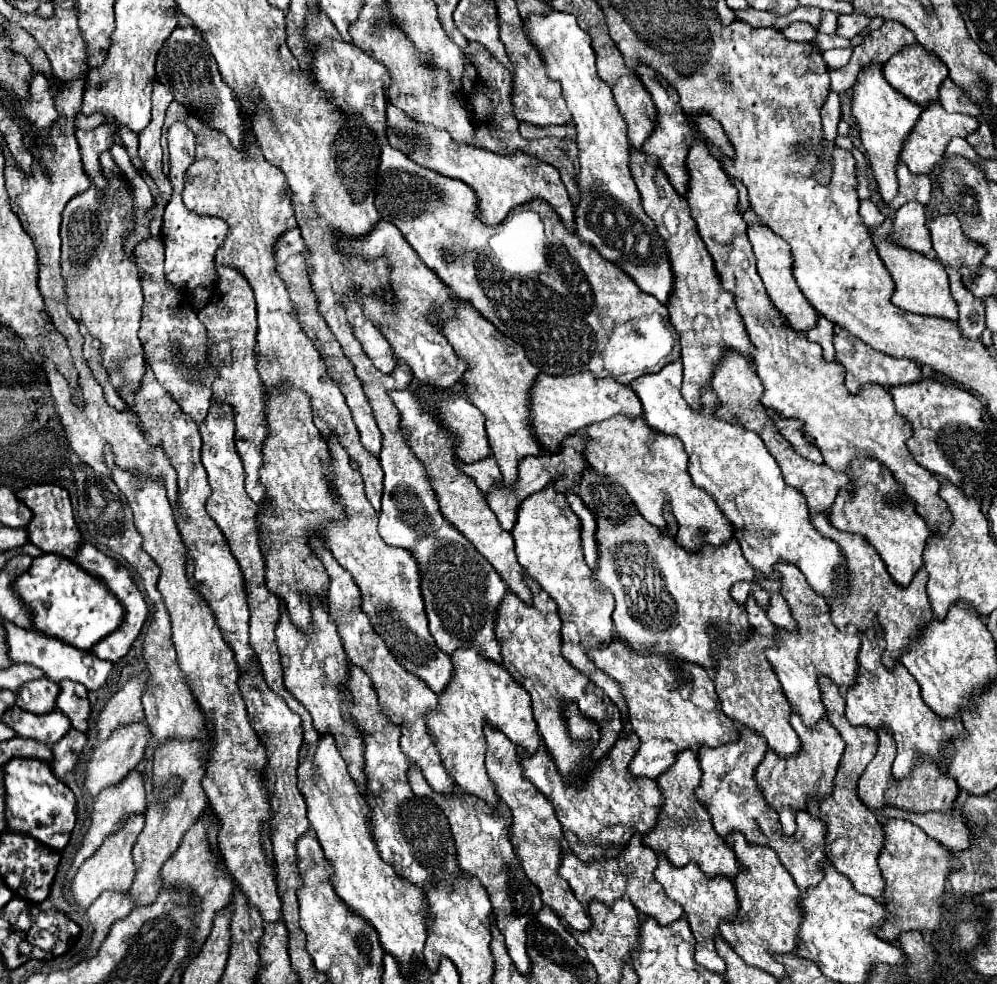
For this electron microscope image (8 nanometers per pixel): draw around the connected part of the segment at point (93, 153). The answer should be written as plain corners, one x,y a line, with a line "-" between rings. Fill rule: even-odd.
101,125
93,131
75,131
79,149
81,149
81,161
83,161
83,171
91,179
91,183
101,191
105,189
105,175
99,163
99,155
107,151
117,137
121,137
125,149
129,155
135,155
135,139
137,135
127,129
127,127
117,127
117,125
-
131,133
131,137
129,137

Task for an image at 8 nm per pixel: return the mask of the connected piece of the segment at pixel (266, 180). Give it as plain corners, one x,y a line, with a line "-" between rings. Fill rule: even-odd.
171,103
171,107
167,109
167,117
165,117
165,125
163,125
163,135
161,135
161,147
163,147
163,153
165,153
165,155
163,155
163,163
165,163
165,167
169,167
169,151
167,151
167,129
169,129
169,127
171,127
171,123
175,123
175,121
183,121
183,123
185,123
185,125
189,127
189,131
191,131
191,133
195,135
195,141
197,141
197,149
195,149
195,157
193,157
193,163
189,165
189,169
187,169
187,175
185,175
185,189
183,189
183,203
185,203
185,207
187,207
187,209
191,209
191,211
195,211
195,213
199,213
199,215
211,215
211,217
219,217
219,219
223,219
223,221
225,221
225,223
229,225
229,231
227,231
227,239
225,239
225,243
223,243
223,247
221,247
221,249
217,249
217,253
215,253
215,265
229,265
229,267
233,267
233,269
239,269
239,273
241,273
241,275
243,275
243,277
245,277
245,279
249,281
249,285
251,285
251,289
253,289
253,293
255,293
255,299
257,299
257,321
259,321
259,329
257,329
257,343
255,343
255,353
259,353
259,357
263,357
263,361
259,363
259,375
263,377
263,385
265,385
265,387
271,387
271,385
277,385
277,383
291,383
291,385
295,385
295,387
299,387
299,389
303,389
303,391
307,391
307,393
311,395
311,405
313,405
313,421
315,421
315,425
317,425
317,429
321,431
321,435
323,435
323,439
327,439
327,437
329,437
329,433
335,433
335,435
337,435
337,439
339,439
339,443
343,445
343,449
345,449
345,451
349,453
349,457
351,457
351,459
355,459
355,461
359,463
359,471
361,471
361,475
363,475
363,481
365,481
365,491
367,491
367,497
369,497
369,501
371,501
371,505
373,505
373,507
375,507
375,509
379,511
379,507
381,507
381,493
383,493
383,469
381,469
381,465
379,465
379,457
377,457
377,455
373,455
373,453
367,453
367,449
363,449
363,445
361,445
361,441
359,441
359,431
355,429
355,423
351,421
351,411
347,409
347,403
343,401
343,393
341,393
341,391
339,391
339,387
337,387
337,385
335,385
335,383
331,381
331,377
329,377
329,373
327,373
327,367
325,367
325,363
323,363
323,357
319,355
319,351
317,351
317,349
315,349
315,347
311,345
311,341
309,341
309,339
307,339
307,335
303,333
303,329
301,329
301,325
299,325
299,319
297,319
297,313
295,313
295,307
293,307
293,303
291,303
291,299
289,299
289,295
287,295
287,289
285,289
285,283
283,283
283,281
279,279
279,275
277,275
277,271
275,271
275,255
273,255
273,245
275,245
275,241
277,241
277,237
281,237
281,233
285,233
287,229
293,229
293,227
297,227
297,221
295,221
295,213
293,213
293,209
291,209
291,191
289,191
289,187
287,187
287,181
285,181
285,177
283,177
283,173
279,173
279,169
277,169
277,167
273,167
271,163
267,163
267,161
265,161
265,157
263,157
263,155
259,153
259,147
257,147
257,142
255,141
255,139
249,138
249,137
253,137
253,134
251,131
251,128
250,130
248,130
248,124
250,123
247,122
247,115
245,115
245,111
243,110
242,110
242,117
245,123
247,123
247,127
245,129
245,134
247,135
247,147
245,147
243,151
209,151
209,129
205,129
205,125
201,125
201,121
199,121
199,119
195,119
195,117
191,117
191,115
189,115
187,111
185,111
185,107
183,107
183,105
177,105
177,103

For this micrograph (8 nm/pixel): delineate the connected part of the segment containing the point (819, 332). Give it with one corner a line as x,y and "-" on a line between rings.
819,315
817,325
805,333
809,341
815,341
823,347
823,357
827,361
835,361
835,349
833,349
833,323

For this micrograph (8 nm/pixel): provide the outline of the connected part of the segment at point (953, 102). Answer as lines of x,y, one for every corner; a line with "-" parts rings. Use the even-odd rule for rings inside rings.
947,77
939,89
939,103
943,105
945,111
949,113
965,113
965,115
981,115
981,107
975,105
975,101
971,101
963,89
959,89
957,85
953,85
953,79

